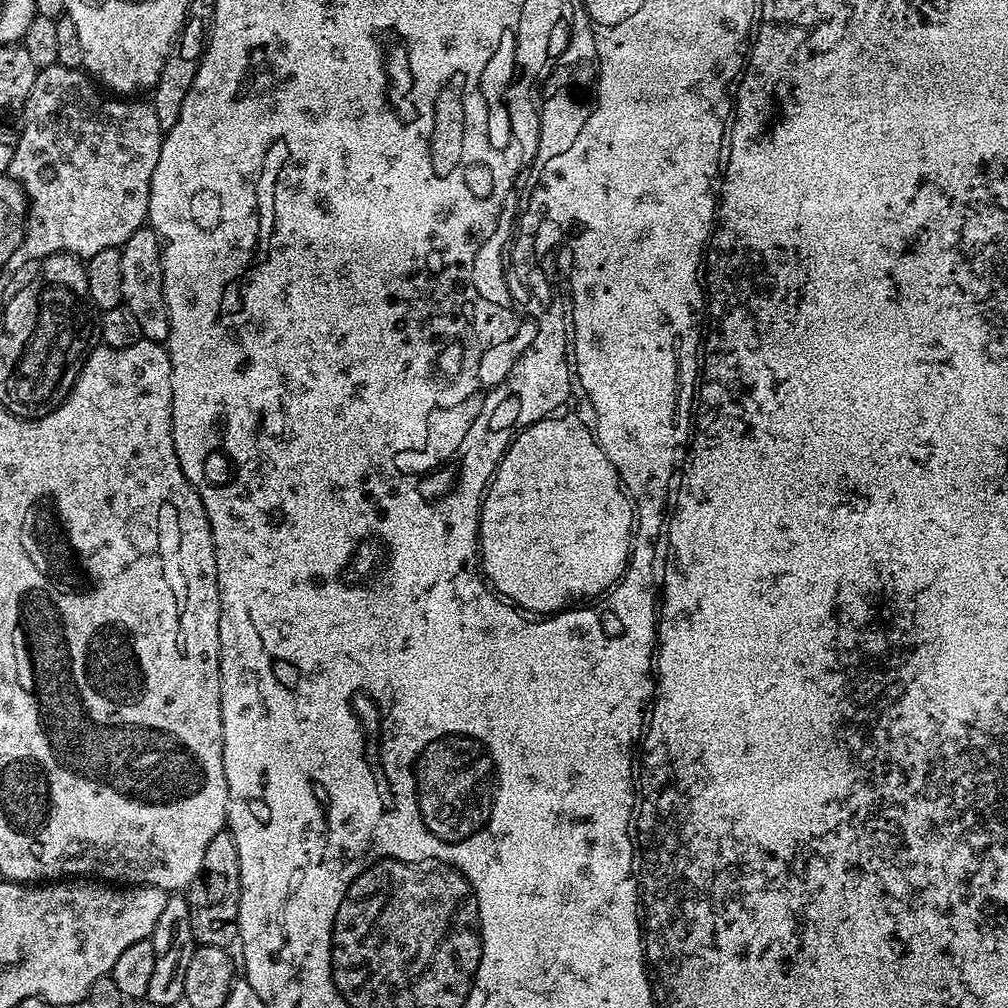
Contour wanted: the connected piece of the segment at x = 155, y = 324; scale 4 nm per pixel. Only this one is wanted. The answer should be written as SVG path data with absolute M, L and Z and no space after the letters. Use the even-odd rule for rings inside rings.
M151 226L138 229L130 234L128 241L120 249L122 258L122 298L123 307L134 314L138 330L145 340L164 344L170 334L170 314L164 297L164 271L162 270L162 241Z

